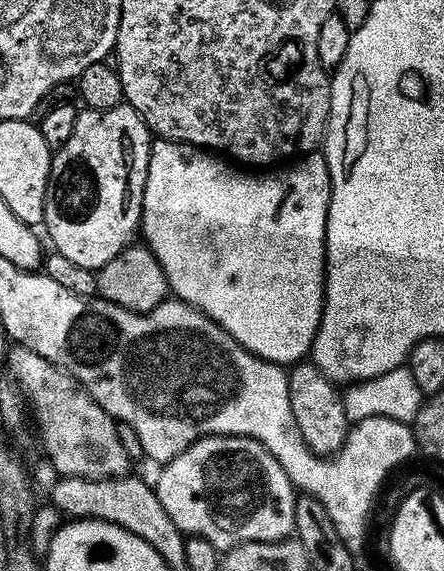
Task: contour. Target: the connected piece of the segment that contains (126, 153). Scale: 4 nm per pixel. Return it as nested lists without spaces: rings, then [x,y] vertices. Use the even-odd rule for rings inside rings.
[[[127,103],[110,107],[110,111],[81,108],[77,112],[70,139],[52,154],[46,187],[42,229],[48,232],[55,252],[99,271],[137,240],[153,140],[142,115]]]

